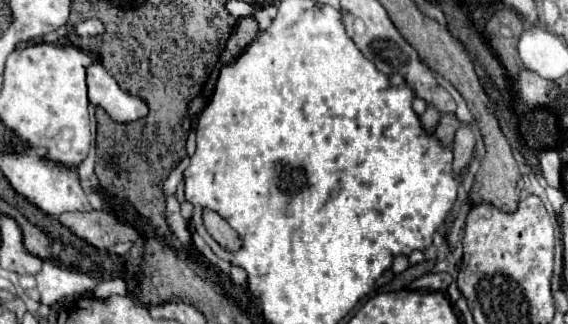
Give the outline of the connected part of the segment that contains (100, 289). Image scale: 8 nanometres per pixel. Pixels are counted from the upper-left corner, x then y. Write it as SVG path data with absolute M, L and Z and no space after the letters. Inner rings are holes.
M105 279L95 287L95 297L97 299L109 299L111 295L131 295L127 283L123 279Z

